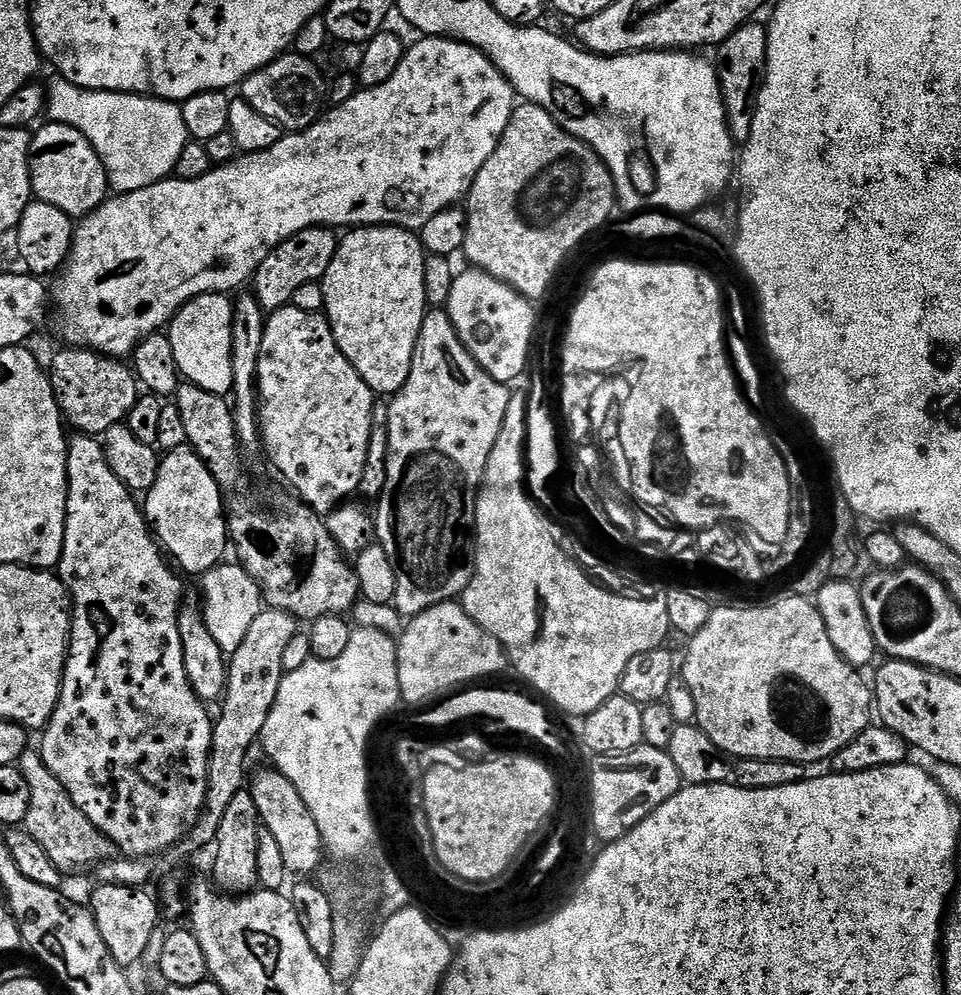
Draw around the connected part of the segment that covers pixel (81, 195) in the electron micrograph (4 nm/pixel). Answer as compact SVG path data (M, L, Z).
M51 122L45 125L45 128L35 129L28 151L32 195L42 202L50 202L50 206L58 206L58 210L73 218L88 216L110 195L108 175L102 166L102 158L98 158L88 137L78 134L74 126Z

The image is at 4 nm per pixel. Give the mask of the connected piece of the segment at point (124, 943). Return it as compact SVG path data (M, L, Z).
M100 884L92 892L90 901L92 916L98 922L102 940L106 942L109 955L118 963L131 966L136 964L148 952L152 939L156 936L156 923L162 917L162 908L154 897L143 887Z

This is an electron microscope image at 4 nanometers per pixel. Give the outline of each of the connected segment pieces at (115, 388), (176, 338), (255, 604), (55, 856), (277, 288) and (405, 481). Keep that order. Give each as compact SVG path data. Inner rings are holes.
M64 346L61 349L52 360L52 368L50 364L52 389L61 417L71 427L73 424L77 433L97 438L103 437L110 426L125 423L142 392L135 371L123 359L103 356L90 348Z
M204 292L181 306L166 328L181 377L222 397L232 390L232 305L223 292Z
M224 562L213 567L201 577L202 583L202 607L204 609L204 621L207 629L213 635L218 646L226 654L238 650L246 633L250 630L258 614L263 611L263 593L257 586L256 580L239 563L228 564Z
M39 751L23 752L18 767L26 782L30 782L30 810L24 819L23 831L30 833L34 842L42 842L42 848L50 854L60 872L71 874L84 872L87 868L96 870L118 856L116 843L98 830L98 826L94 826L94 822L90 822L90 818L86 818L86 814L74 804L74 798L50 772Z
M323 227L307 228L278 245L266 258L266 262L258 266L254 277L254 295L265 313L271 314L279 308L289 307L301 286L320 282L326 270L330 270L330 262L334 262L337 243L337 233L331 228Z
M428 310L424 316L421 333L418 334L410 376L400 392L391 397L388 404L388 465L386 466L386 490L381 494L374 508L374 536L386 550L390 562L394 566L394 574L398 577L398 590L394 607L404 618L411 618L430 610L430 606L438 606L463 597L466 586L470 586L470 578L476 569L476 499L480 493L480 483L484 480L486 462L490 458L490 450L494 450L494 442L498 442L498 430L502 430L502 422L506 418L506 410L510 406L512 393L509 385L498 382L474 362L474 358L462 346L462 338L458 338L458 330L454 330L454 322L450 322L447 311Z

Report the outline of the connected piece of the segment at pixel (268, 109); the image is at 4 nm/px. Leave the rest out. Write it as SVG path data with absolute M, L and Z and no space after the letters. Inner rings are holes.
M279 56L265 68L247 76L243 84L239 85L239 95L247 104L254 106L254 110L258 110L262 118L270 118L285 133L305 132L326 111L326 80L324 84L324 76L316 63L315 59L307 56Z

